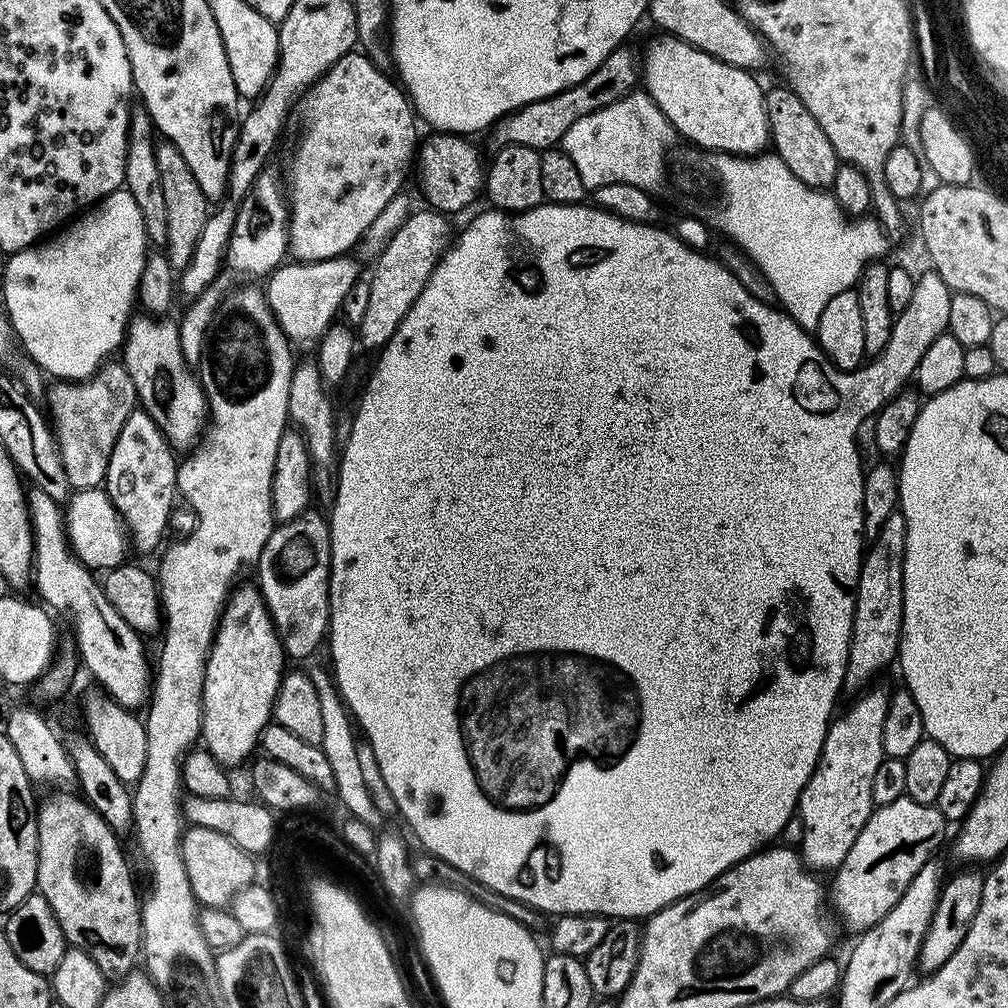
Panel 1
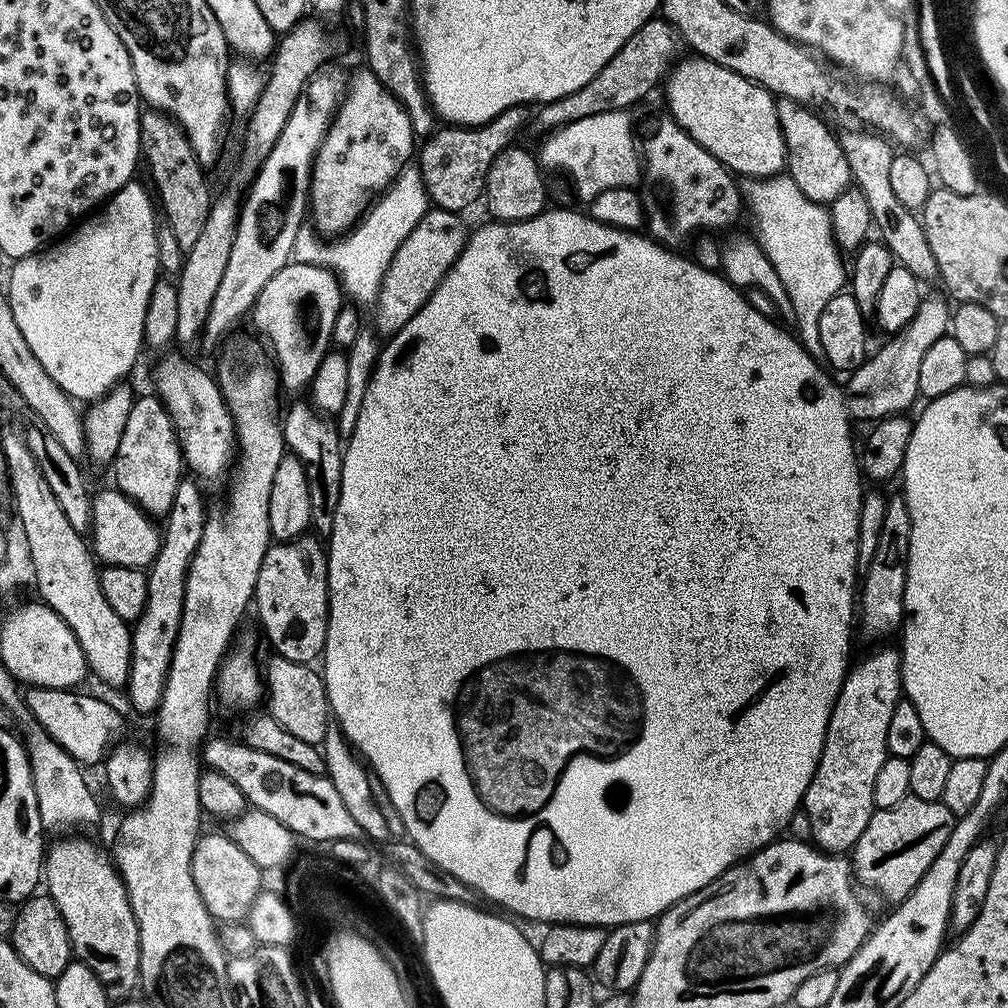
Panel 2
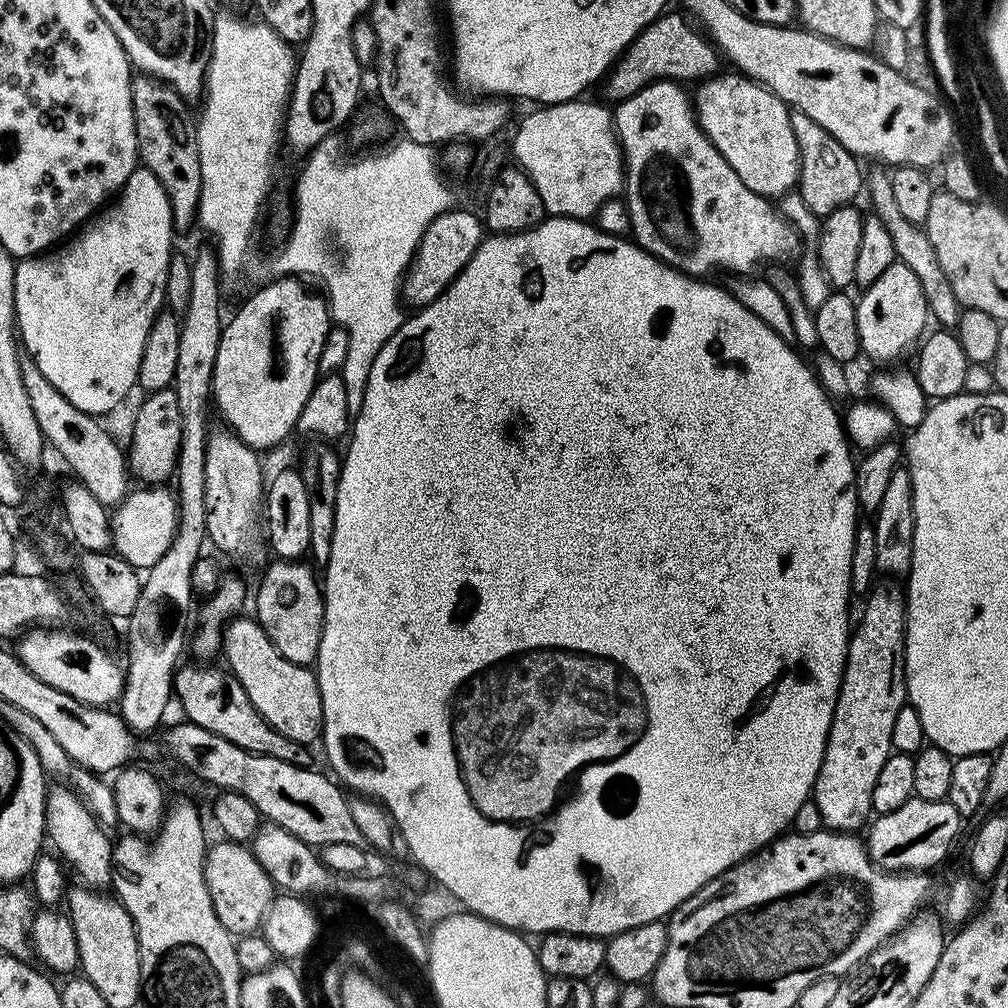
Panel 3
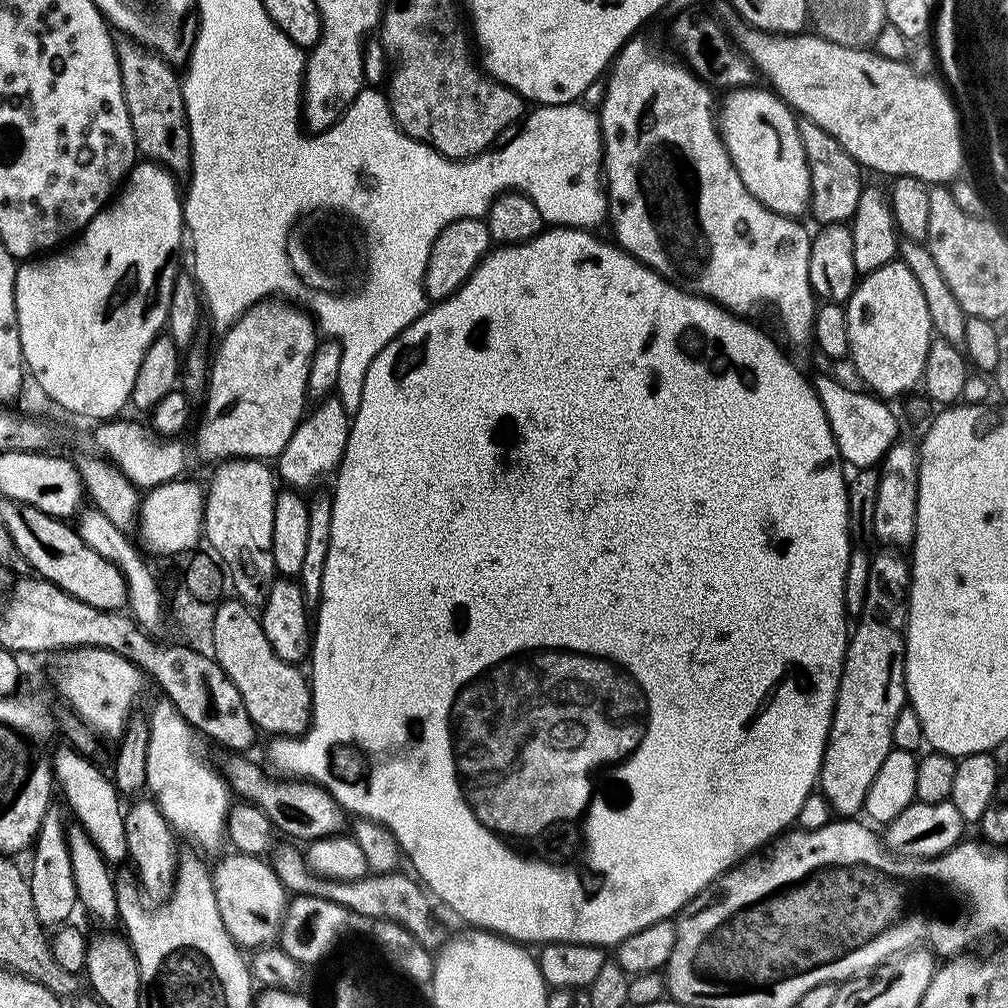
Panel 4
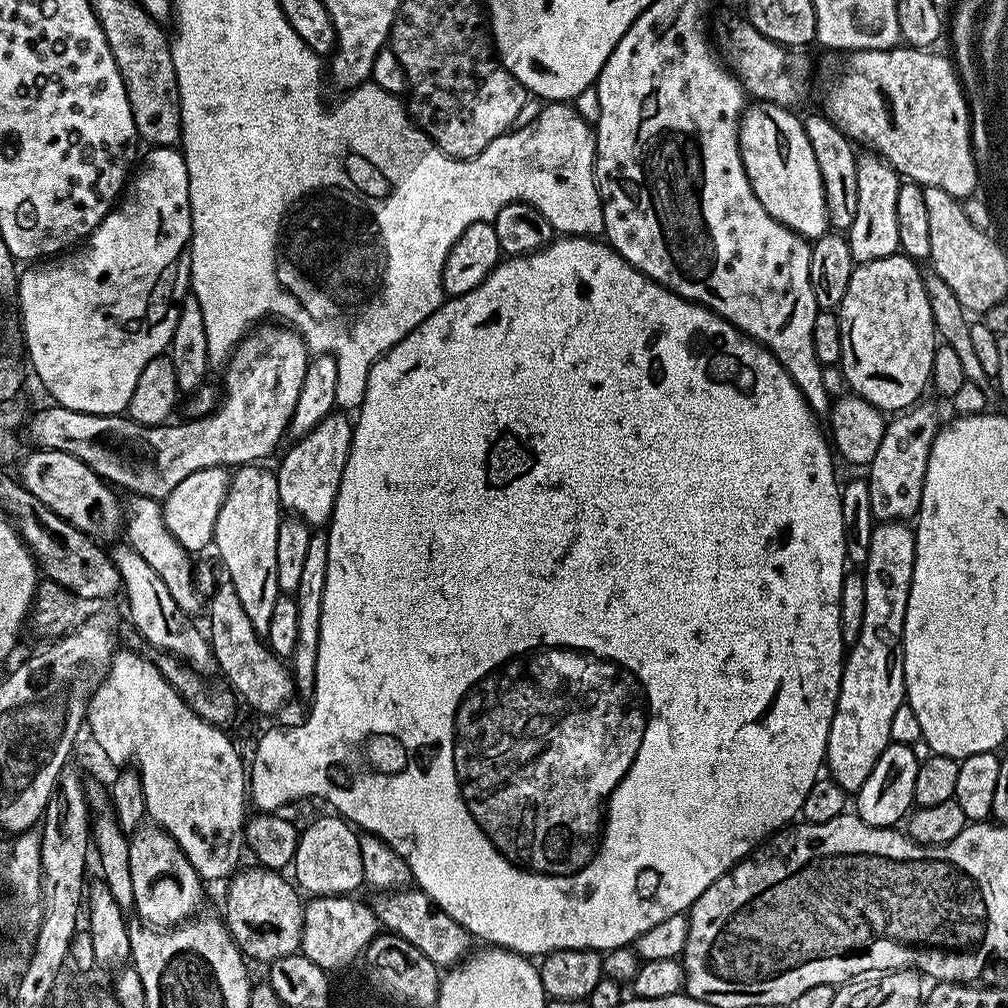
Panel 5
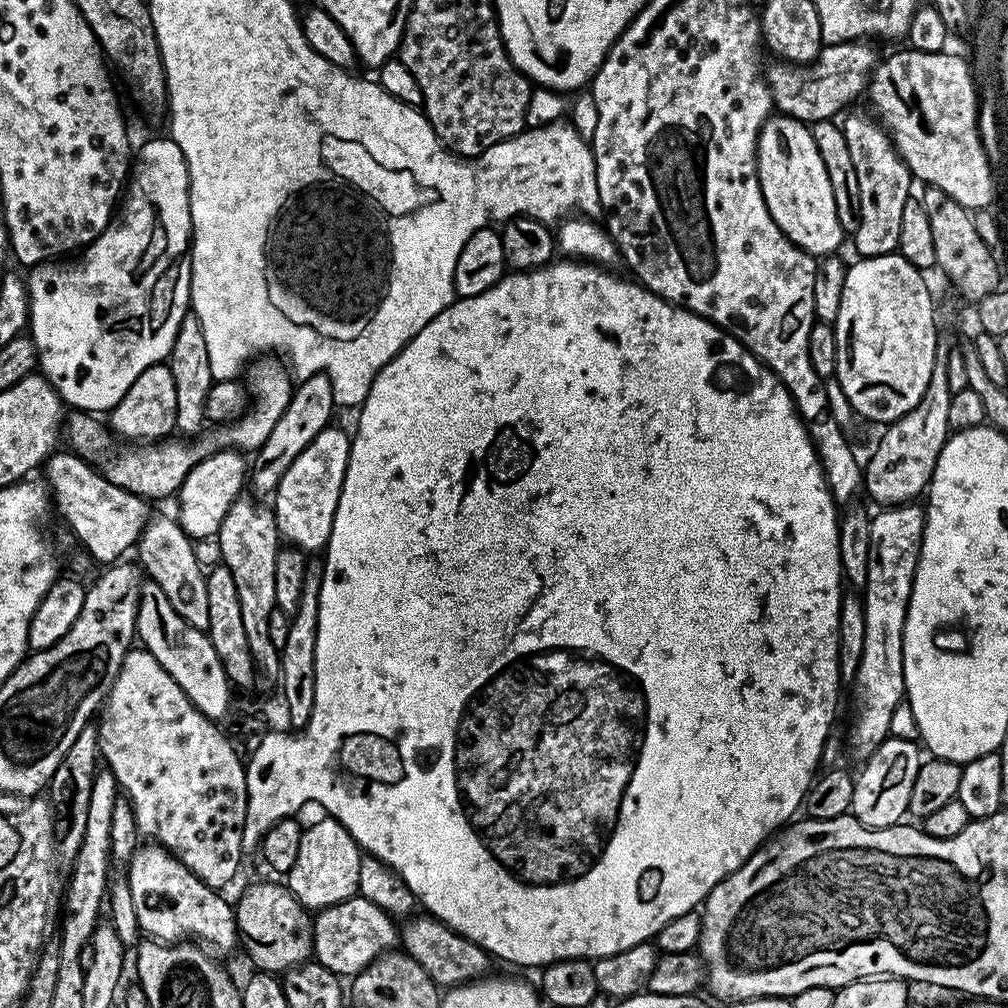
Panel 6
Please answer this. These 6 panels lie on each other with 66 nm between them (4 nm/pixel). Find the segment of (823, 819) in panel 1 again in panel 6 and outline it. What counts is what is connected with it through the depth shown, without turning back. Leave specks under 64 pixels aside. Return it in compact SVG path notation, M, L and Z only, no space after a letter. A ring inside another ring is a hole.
M919 503L898 504L895 506L885 507L883 510L871 517L872 525L870 526L870 562L868 563L868 573L866 574L866 586L862 590L862 599L864 601L864 613L866 614L866 646L862 646L862 662L856 671L854 689L856 688L856 709L852 712L852 729L846 732L846 752L852 755L857 762L868 760L882 746L882 742L889 739L888 731L890 730L890 718L894 710L905 699L904 691L904 623L908 613L908 599L912 593L912 580L916 577L916 567L920 561L920 543L924 537L924 513L925 509Z

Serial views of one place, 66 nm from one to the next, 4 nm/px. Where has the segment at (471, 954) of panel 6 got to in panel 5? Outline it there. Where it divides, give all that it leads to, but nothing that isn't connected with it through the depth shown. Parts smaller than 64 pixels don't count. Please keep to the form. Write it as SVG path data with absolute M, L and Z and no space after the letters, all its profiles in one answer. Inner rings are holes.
M409 886L403 890L390 892L376 892L373 897L373 900L370 900L370 907L372 913L376 915L377 921L389 933L401 936L415 949L422 950L426 958L439 970L455 968L473 951L474 938L470 933L458 922L454 922L454 918L450 918L450 914L442 911L426 893L415 887Z

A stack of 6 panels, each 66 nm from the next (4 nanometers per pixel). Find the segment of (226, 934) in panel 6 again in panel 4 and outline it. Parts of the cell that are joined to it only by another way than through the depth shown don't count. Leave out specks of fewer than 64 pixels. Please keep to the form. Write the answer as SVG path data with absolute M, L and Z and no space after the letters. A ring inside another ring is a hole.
M151 798L133 799L127 805L124 813L124 825L126 826L128 860L130 864L136 867L137 878L135 877L135 879L138 881L139 891L152 902L167 900L171 896L172 886L176 882L177 833L172 825L168 823L168 819L160 812L155 800Z

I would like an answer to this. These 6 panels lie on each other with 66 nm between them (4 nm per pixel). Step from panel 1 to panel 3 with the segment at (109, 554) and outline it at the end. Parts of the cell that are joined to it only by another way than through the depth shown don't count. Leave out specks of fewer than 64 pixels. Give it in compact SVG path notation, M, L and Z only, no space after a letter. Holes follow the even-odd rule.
M140 486L129 491L128 495L115 505L110 516L112 525L112 548L130 566L138 570L147 570L166 554L170 542L176 533L176 497L164 486Z

